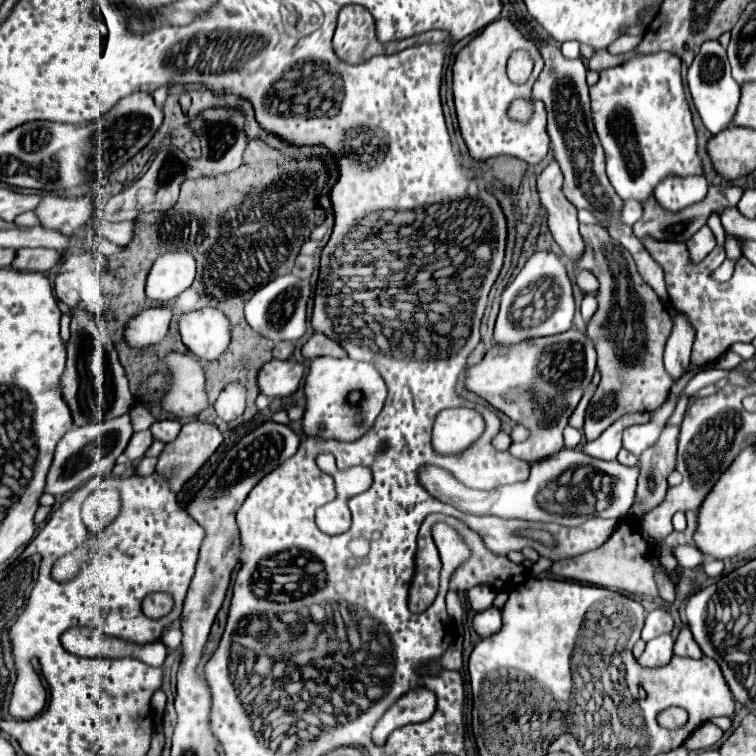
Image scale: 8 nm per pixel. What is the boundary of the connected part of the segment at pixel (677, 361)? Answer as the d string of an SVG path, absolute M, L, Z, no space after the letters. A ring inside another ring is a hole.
M676 313L672 323L674 323L672 333L666 341L666 351L664 351L664 365L666 365L666 371L672 373L674 379L678 379L680 375L686 373L686 367L690 363L690 349L696 333L688 317L680 313Z

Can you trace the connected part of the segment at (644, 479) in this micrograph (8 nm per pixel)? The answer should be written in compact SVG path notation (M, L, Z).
M666 427L650 449L640 455L640 477L636 489L636 503L630 509L632 517L642 517L642 513L654 509L662 503L668 483L666 477L674 471L674 455L678 443L678 427Z

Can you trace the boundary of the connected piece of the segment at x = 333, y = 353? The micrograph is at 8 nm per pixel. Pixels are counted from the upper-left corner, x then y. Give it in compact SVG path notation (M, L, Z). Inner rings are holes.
M314 333L306 341L306 345L302 347L302 355L306 359L316 359L316 357L322 357L322 355L328 355L328 357L346 357L346 351L336 341L332 341L330 337L324 337L322 333Z

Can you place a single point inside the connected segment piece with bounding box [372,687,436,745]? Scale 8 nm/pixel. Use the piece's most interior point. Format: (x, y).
(417, 705)

